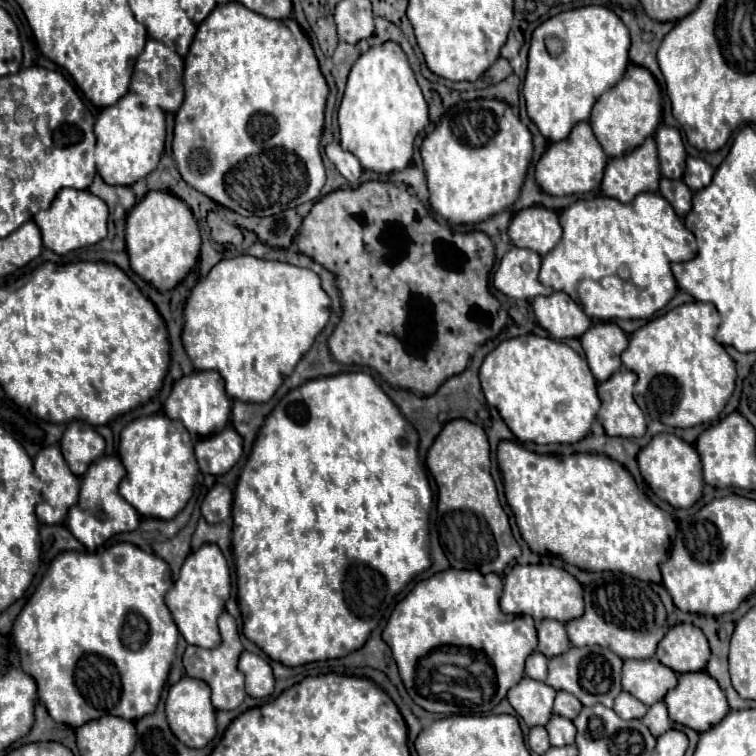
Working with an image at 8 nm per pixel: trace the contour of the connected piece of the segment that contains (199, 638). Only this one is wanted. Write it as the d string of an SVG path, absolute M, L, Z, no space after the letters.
M204 543L200 549L192 551L180 571L178 581L166 593L166 605L172 611L178 631L190 645L212 649L220 643L218 633L218 615L224 611L224 603L230 597L230 571L228 563L214 543Z

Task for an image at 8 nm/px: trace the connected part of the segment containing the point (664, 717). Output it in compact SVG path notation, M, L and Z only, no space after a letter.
M658 701L658 703L650 705L650 707L648 707L648 713L644 715L644 719L642 719L642 721L648 725L648 729L652 731L652 735L654 735L654 737L658 737L660 733L668 731L668 729L670 729L670 725L672 725L672 721L670 721L670 715L668 715L668 709L666 709L664 701Z

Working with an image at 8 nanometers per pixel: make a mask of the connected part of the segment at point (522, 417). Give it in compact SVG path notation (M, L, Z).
M520 335L502 341L484 357L480 381L488 405L494 405L520 443L574 443L590 433L600 409L596 379L588 363L566 343Z

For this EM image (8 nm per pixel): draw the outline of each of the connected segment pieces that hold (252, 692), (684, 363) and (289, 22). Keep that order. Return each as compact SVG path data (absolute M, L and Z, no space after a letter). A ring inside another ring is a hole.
M244 651L238 669L246 675L246 693L250 697L268 697L274 691L272 667L260 655Z
M684 303L678 309L652 319L642 329L630 335L630 345L622 353L622 363L626 369L632 369L638 375L638 383L634 389L634 399L640 409L652 417L662 421L670 427L694 427L700 423L712 423L720 411L724 409L726 401L734 391L736 381L736 367L730 355L724 351L720 343L714 341L714 333L720 325L722 317L712 303Z
M236 1L218 5L200 23L184 57L184 103L176 111L172 139L182 179L240 215L268 217L316 199L326 181L320 135L328 95L330 89L312 43L292 17L268 19Z

